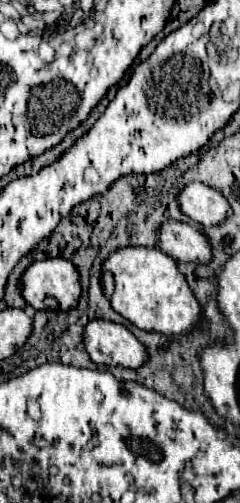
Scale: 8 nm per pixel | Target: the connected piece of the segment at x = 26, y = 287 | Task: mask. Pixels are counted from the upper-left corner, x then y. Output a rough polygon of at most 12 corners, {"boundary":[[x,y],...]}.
{"boundary":[[66,258],[28,266],[22,296],[34,310],[80,300],[78,268]]}

